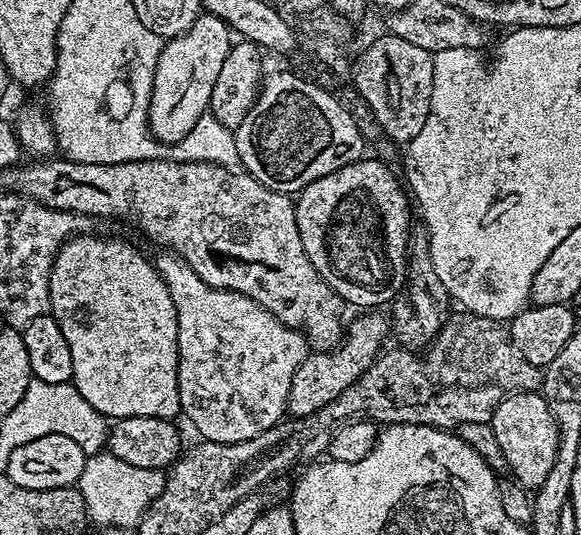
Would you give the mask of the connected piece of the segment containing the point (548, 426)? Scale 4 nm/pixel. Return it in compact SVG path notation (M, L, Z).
M530 392L507 396L494 408L492 426L493 438L509 465L508 473L526 490L536 491L551 472L551 464L555 462L559 444L559 428L555 424L555 416L551 416L551 408L544 394Z

